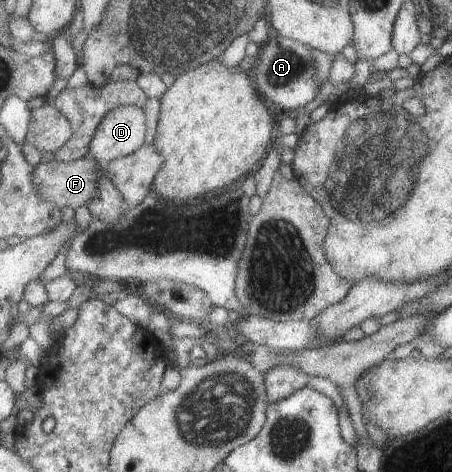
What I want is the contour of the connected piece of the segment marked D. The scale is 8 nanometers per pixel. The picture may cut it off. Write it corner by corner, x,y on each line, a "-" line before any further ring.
124,105
112,109
97,126
90,151
100,163
124,158
147,143
147,113
142,107

